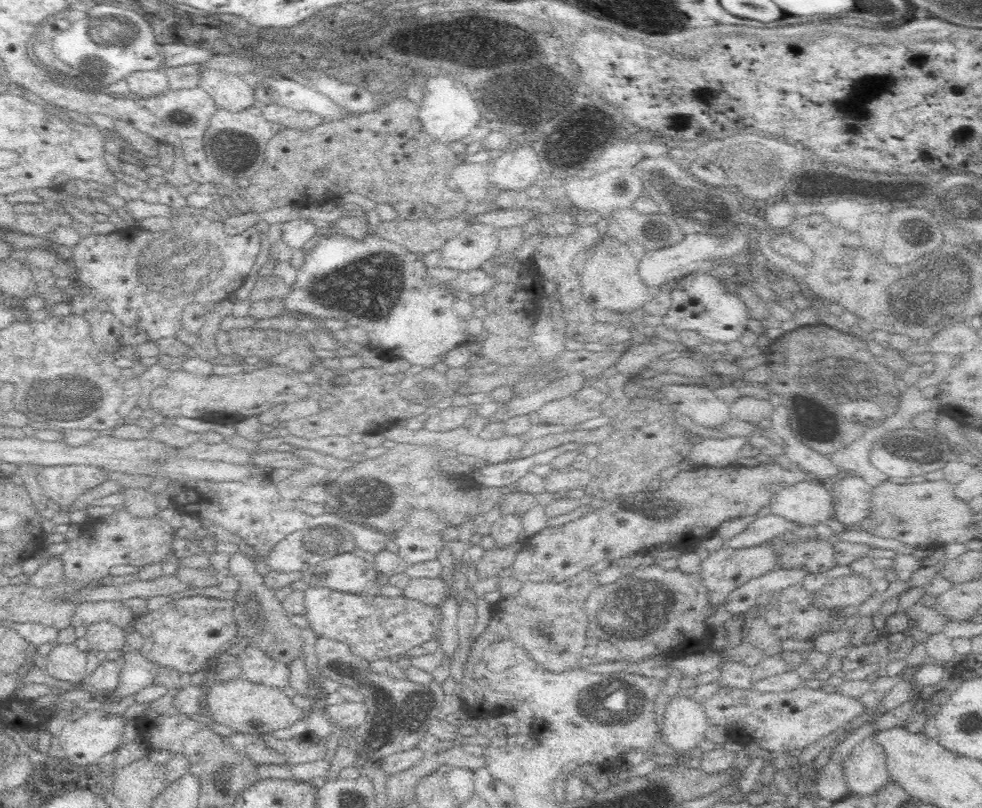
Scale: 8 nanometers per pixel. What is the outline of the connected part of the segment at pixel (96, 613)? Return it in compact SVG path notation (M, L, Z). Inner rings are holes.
M122 601L83 602L80 603L72 615L71 626L78 628L78 632L88 628L94 622L106 621L114 626L126 629L132 622L133 612L126 608Z

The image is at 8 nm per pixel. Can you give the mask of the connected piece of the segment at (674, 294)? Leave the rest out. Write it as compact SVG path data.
M710 274L694 276L694 282L682 278L682 282L670 292L671 308L661 324L664 324L668 331L694 330L704 340L710 338L715 344L736 342L748 330L748 319L753 316L748 316L747 304L736 296L734 286L736 284L726 284L724 279L720 280Z

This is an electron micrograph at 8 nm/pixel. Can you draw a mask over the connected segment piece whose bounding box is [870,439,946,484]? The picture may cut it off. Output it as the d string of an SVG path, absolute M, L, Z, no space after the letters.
M881 439L875 444L876 448L872 448L870 460L872 465L886 474L888 480L890 478L890 481L896 484L923 482L926 474L942 468L946 463L946 460L932 460L928 464L922 464L922 460L914 462L914 460L908 460L909 456L896 456L886 448L878 448L880 442L882 442Z

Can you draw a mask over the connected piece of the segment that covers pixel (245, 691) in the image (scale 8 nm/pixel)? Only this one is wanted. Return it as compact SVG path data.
M242 676L210 685L206 696L206 712L216 724L238 730L239 733L258 735L270 733L278 729L288 729L301 719L307 718L308 712L294 706L292 696L284 694L281 688L254 684Z

